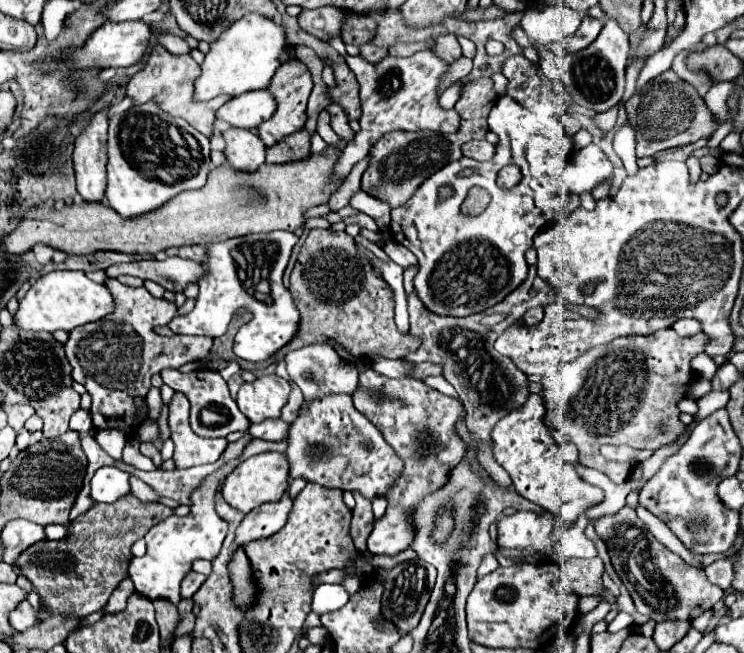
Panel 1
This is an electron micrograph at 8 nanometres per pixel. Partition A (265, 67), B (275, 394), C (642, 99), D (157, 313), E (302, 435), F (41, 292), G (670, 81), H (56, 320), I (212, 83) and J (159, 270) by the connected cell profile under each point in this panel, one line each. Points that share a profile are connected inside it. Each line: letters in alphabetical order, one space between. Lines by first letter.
A I
B
C G
D
E
F H
J

